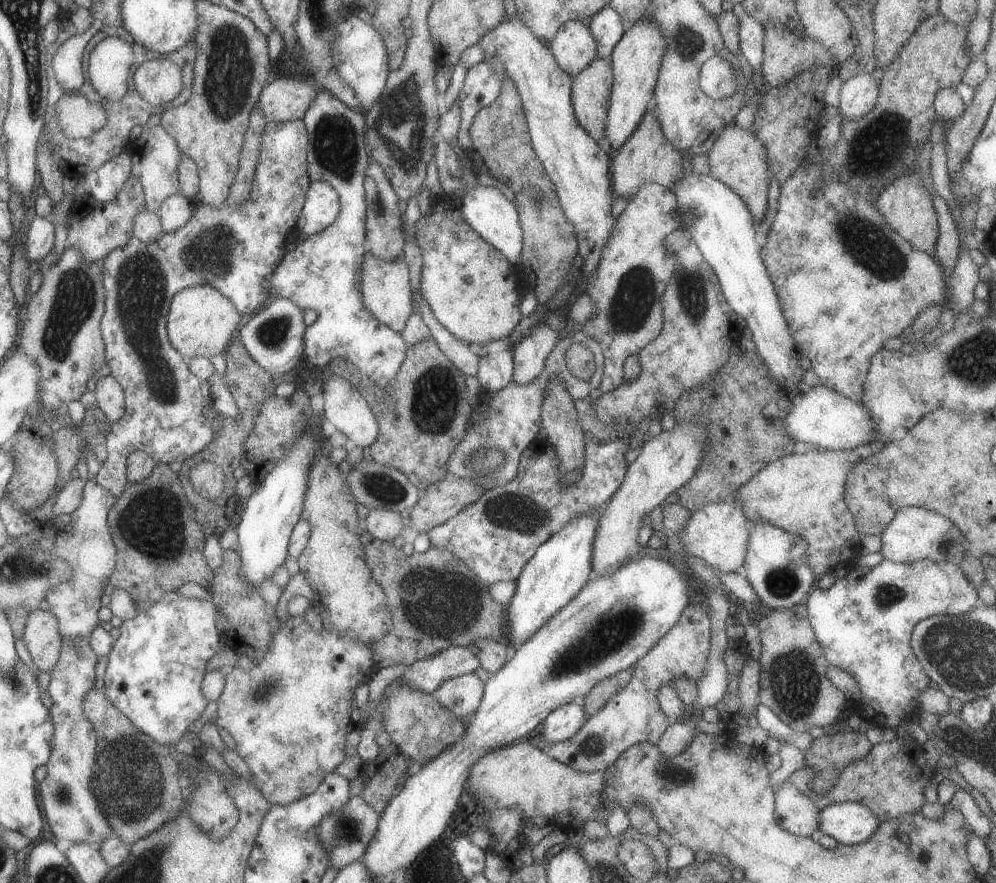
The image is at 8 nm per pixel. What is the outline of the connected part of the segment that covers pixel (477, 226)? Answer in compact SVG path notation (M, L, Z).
M475 185L458 197L458 203L460 214L471 230L500 251L511 265L521 262L522 230L514 202L505 198L496 187Z

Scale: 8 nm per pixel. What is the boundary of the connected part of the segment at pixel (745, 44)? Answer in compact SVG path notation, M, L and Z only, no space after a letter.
M741 3L733 5L733 12L738 22L738 45L741 55L752 68L757 76L761 74L762 46L764 41L764 27L756 20L753 20L745 12Z

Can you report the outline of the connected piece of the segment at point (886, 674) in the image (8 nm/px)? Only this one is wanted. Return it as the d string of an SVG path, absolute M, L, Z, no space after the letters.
M882 559L873 567L851 564L843 578L835 579L828 589L816 588L803 602L804 615L823 650L825 660L835 669L848 672L860 690L860 715L870 726L895 729L901 722L917 720L922 713L917 696L929 688L929 678L919 666L910 647L910 634L920 621L933 615L955 615L971 612L980 604L977 591L963 576L960 567L950 562L918 560L912 563Z

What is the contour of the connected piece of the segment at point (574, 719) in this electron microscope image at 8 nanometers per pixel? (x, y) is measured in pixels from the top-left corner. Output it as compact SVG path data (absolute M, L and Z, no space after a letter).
M579 701L562 704L545 717L541 729L541 737L549 744L563 742L573 736L583 723L587 715Z

